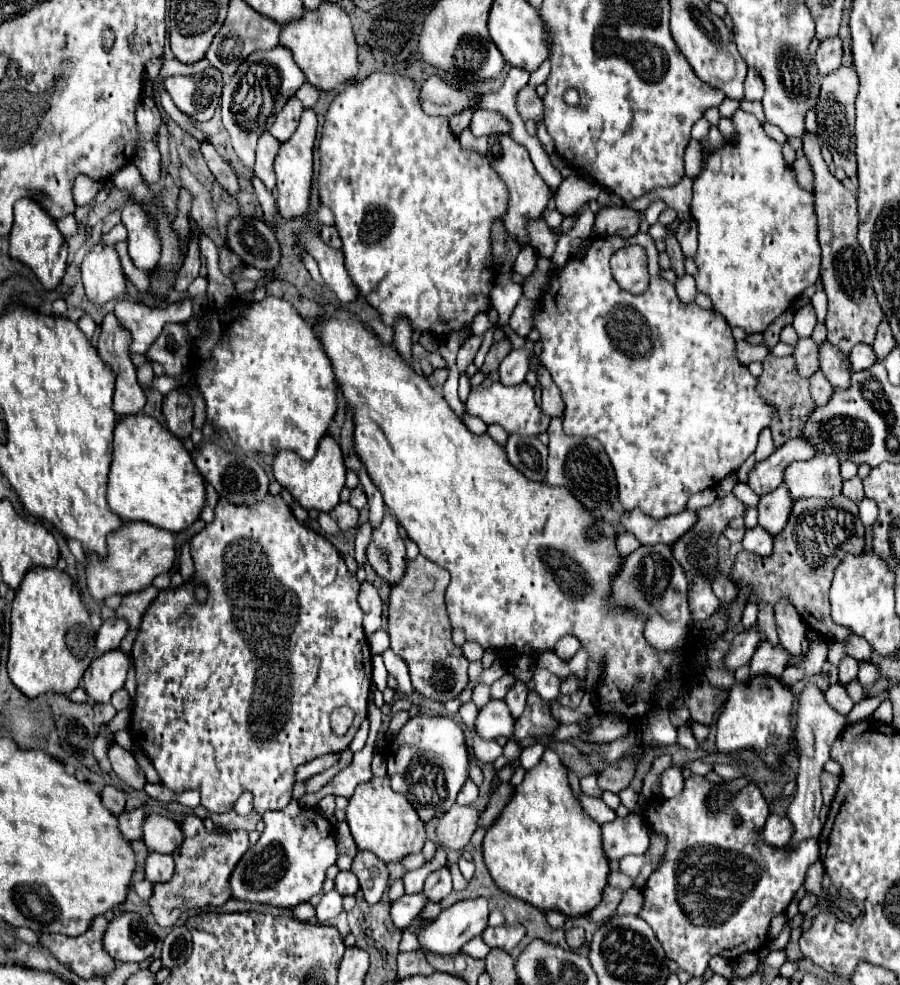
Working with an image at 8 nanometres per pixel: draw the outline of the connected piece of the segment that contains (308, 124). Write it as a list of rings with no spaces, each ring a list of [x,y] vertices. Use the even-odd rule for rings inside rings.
[[[304,110],[302,120],[292,134],[288,142],[284,142],[278,150],[278,156],[274,160],[274,170],[278,178],[276,186],[276,208],[282,218],[294,220],[302,218],[308,212],[308,198],[310,198],[310,186],[312,186],[312,164],[314,164],[314,142],[316,142],[316,114],[314,110]]]

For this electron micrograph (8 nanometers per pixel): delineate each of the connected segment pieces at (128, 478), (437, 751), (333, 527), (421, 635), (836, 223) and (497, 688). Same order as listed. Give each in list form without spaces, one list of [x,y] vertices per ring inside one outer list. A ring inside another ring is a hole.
[[[136,414],[114,428],[108,504],[128,522],[148,522],[156,528],[180,532],[192,526],[206,504],[206,482],[182,442],[156,418]]]
[[[418,712],[404,724],[398,736],[394,736],[388,742],[384,758],[386,758],[392,790],[404,794],[424,822],[428,822],[434,816],[442,816],[448,808],[452,808],[458,792],[462,790],[468,778],[466,738],[460,724],[450,716],[430,716]],[[420,758],[432,760],[434,766],[440,768],[440,772],[424,772],[424,768],[422,770],[410,768],[412,762]]]
[[[320,512],[320,514],[318,514],[318,524],[320,524],[320,528],[322,528],[326,534],[338,534],[338,524],[330,518],[330,514]]]
[[[418,556],[414,562],[408,562],[404,580],[392,586],[388,604],[390,648],[408,664],[414,690],[438,702],[456,698],[468,684],[468,660],[452,642],[452,626],[444,606],[444,592],[449,583],[450,574],[446,570]]]
[[[804,134],[804,154],[816,174],[816,216],[818,216],[818,240],[822,246],[822,284],[828,296],[828,342],[838,346],[840,350],[852,350],[856,344],[872,344],[876,336],[876,328],[884,318],[882,308],[876,300],[868,260],[862,252],[856,234],[858,234],[858,204],[856,194],[846,190],[842,182],[838,182],[826,162],[822,160],[820,146],[814,136]]]
[[[506,672],[500,680],[496,680],[490,688],[492,688],[492,698],[494,700],[498,700],[498,698],[504,698],[506,696],[506,692],[510,690],[510,684],[512,682],[516,682],[516,676],[512,674],[512,672]]]

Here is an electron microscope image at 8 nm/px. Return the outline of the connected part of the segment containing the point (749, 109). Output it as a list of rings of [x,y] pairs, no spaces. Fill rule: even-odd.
[[[745,99],[740,101],[740,108],[750,114],[753,114],[762,123],[765,121],[763,107],[759,101],[747,101]]]

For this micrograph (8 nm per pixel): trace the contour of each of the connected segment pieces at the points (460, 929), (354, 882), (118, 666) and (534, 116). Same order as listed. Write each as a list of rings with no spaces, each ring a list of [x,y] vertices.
[[[470,898],[442,910],[434,922],[418,930],[418,942],[426,952],[458,954],[462,946],[488,926],[488,900]]]
[[[340,872],[340,874],[336,876],[336,890],[338,890],[342,896],[356,894],[356,892],[358,892],[358,878],[356,878],[352,872]]]
[[[110,650],[98,656],[84,674],[86,694],[94,702],[110,702],[110,696],[124,686],[130,662],[130,654],[122,650]]]
[[[526,86],[518,94],[518,112],[524,120],[544,122],[544,104],[542,98],[536,94],[536,88]]]

